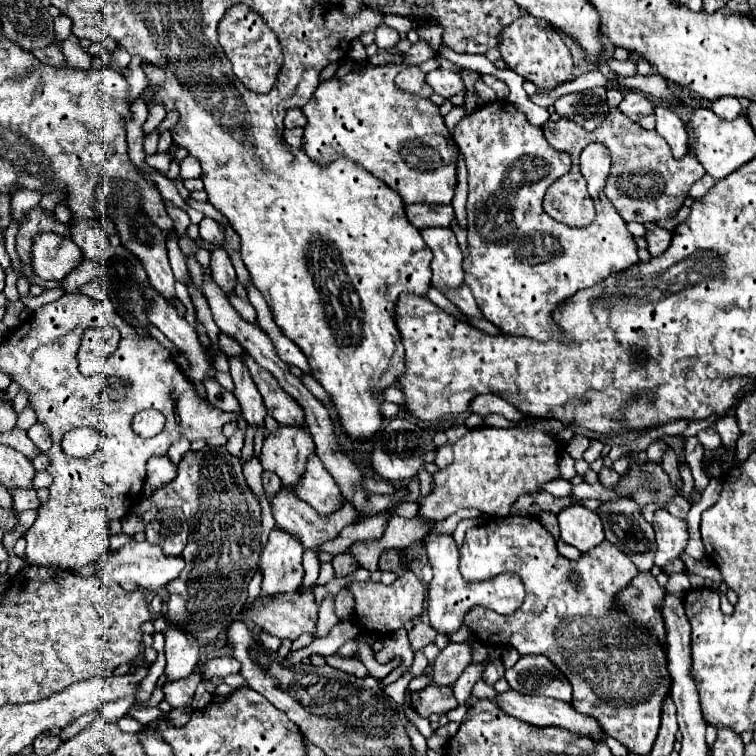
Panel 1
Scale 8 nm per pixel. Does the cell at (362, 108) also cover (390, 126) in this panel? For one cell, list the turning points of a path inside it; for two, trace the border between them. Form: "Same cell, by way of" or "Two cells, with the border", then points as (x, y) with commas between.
Same cell, by way of (378, 122)

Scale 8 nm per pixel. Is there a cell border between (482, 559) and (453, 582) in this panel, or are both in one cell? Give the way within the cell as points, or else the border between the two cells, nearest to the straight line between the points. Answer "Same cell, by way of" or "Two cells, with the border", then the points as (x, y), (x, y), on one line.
Two cells, with the border (459, 550), (459, 569), (461, 575), (466, 580), (470, 582), (489, 580), (499, 573), (510, 571), (520, 576), (526, 593)

